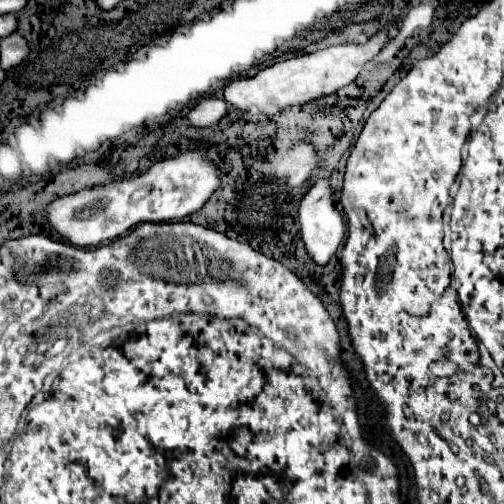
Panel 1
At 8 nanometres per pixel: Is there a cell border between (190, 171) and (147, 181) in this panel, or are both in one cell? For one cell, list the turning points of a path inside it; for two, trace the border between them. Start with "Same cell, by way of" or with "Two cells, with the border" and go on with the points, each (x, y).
Same cell, by way of (187, 170)

